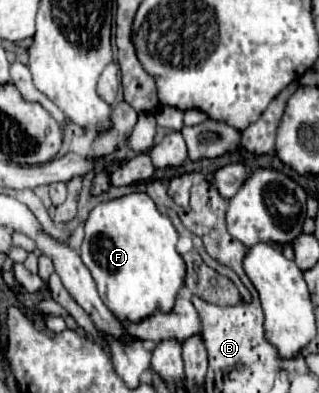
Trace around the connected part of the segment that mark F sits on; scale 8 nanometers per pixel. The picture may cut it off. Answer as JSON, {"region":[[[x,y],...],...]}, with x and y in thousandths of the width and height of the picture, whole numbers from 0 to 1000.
{"region":[[[408,491],[389,501],[339,506],[326,517],[307,517],[270,567],[263,567],[263,613],[251,634],[251,654],[276,690],[288,695],[307,746],[332,781],[370,807],[370,812],[401,812],[401,817],[445,817],[470,807],[489,786],[502,791],[533,791],[545,776],[545,761],[558,751],[558,735],[577,720],[583,679],[571,654],[552,639],[552,613],[558,593],[527,557],[527,547],[508,547],[476,501],[464,491]]]}

